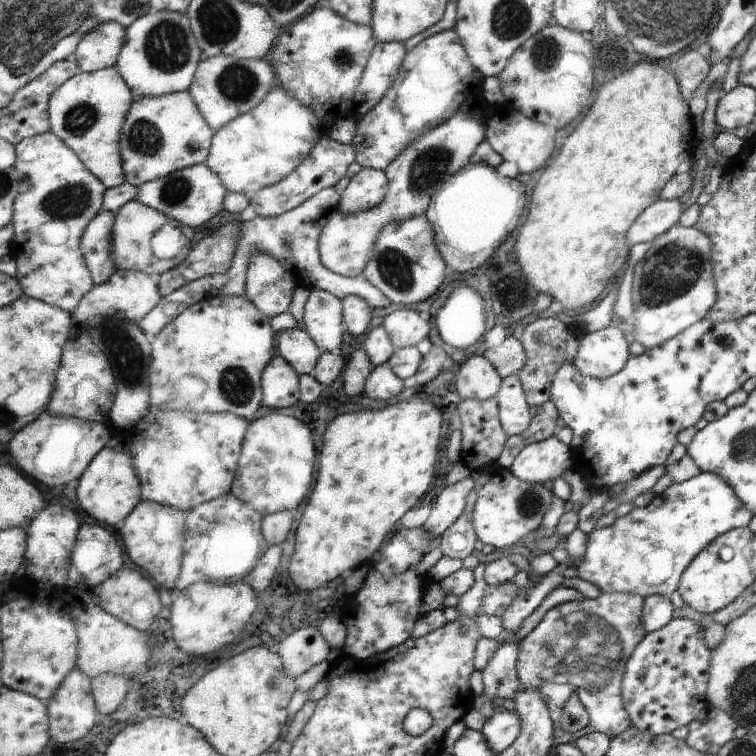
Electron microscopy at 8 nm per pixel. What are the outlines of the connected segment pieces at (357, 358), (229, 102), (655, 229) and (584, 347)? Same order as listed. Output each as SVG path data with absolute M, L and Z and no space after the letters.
M359 346L359 348L351 354L351 358L349 358L349 362L347 362L345 376L343 376L343 378L345 378L345 386L343 386L343 388L347 390L347 394L349 394L349 396L365 394L367 382L369 382L373 370L375 370L373 358L369 356L369 352L367 352L363 346Z
M221 54L217 58L205 58L197 68L197 78L193 78L193 86L189 86L191 96L201 108L209 126L215 132L225 128L229 122L237 120L241 114L249 114L279 86L279 78L275 78L275 70L265 60L243 60L239 56Z
M657 200L653 206L649 206L637 222L633 222L633 230L627 232L625 240L627 246L635 246L639 242L649 242L665 234L669 228L673 228L679 222L681 216L681 204L677 200Z
M609 324L597 332L579 334L579 350L571 360L575 370L585 378L605 380L619 374L629 358L627 344L617 326Z

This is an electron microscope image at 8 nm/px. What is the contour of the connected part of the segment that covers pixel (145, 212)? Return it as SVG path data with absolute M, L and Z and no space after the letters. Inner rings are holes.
M133 200L123 210L119 210L117 222L113 228L113 250L115 250L115 258L117 258L119 268L153 272L153 276L161 276L163 272L169 272L177 264L181 264L183 258L187 256L187 252L177 254L177 258L173 258L173 260L159 260L153 252L153 238L157 238L157 234L161 230L165 230L165 226L169 226L169 224L175 224L175 222L171 222L165 214L161 214L153 208L143 206L139 200Z

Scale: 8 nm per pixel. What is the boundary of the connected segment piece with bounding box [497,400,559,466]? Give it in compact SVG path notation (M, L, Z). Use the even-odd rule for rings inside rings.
M549 400L545 404L541 404L537 408L537 412L533 414L533 420L529 424L529 428L523 432L523 434L517 434L517 436L511 436L509 442L507 442L507 452L501 454L501 458L497 460L497 466L511 466L511 460L517 458L517 454L527 446L527 444L535 444L535 442L543 442L551 436L557 434L557 418L559 418L559 412L555 408L555 404Z

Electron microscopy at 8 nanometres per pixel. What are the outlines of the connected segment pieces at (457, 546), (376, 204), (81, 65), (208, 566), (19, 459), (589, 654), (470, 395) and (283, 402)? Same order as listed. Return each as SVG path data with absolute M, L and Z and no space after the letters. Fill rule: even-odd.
M471 510L463 514L461 520L457 520L455 526L451 526L443 536L443 556L445 558L457 558L463 560L469 554L475 554L475 544L479 540L477 530L475 530L475 522L471 516Z
M363 168L347 186L341 200L341 214L361 214L381 208L389 194L387 172L375 168Z
M105 20L91 32L83 34L77 50L67 60L77 66L81 74L97 72L103 68L117 68L117 58L125 42L125 28L117 20Z
M233 492L191 510L187 518L187 554L181 566L177 588L185 590L195 584L195 566L199 566L199 576L203 580L227 578L231 580L231 584L237 584L237 580L247 578L261 564L261 558L271 548L263 534L263 520L263 512L259 512Z
M41 414L35 422L29 422L25 430L21 430L11 444L7 444L13 462L19 466L19 470L37 482L43 482L45 486L65 486L73 480L81 480L85 470L93 464L93 460L109 446L111 434L109 434L109 422L101 420L87 420L73 414Z
M607 592L595 600L583 600L579 604L559 604L545 612L541 622L519 642L517 676L519 682L541 686L543 696L549 702L549 714L555 726L555 744L573 744L579 738L569 738L559 728L561 708L569 694L575 694L589 714L585 732L603 732L611 738L631 726L629 716L621 710L621 680L629 658L643 642L643 598L635 594Z
M481 354L469 358L463 368L455 374L455 386L461 400L495 400L501 390L503 376L497 372L493 362Z
M279 354L269 362L263 376L265 400L269 408L291 408L301 402L301 376L297 370Z

